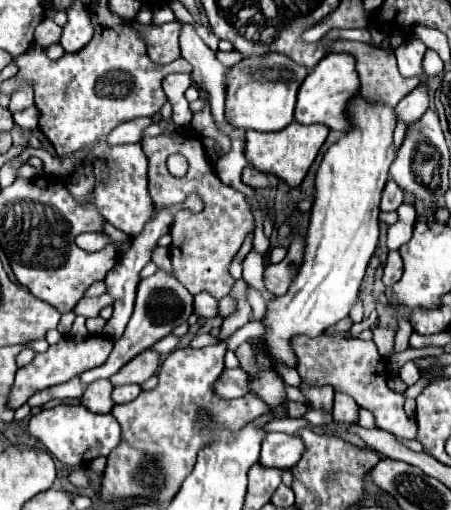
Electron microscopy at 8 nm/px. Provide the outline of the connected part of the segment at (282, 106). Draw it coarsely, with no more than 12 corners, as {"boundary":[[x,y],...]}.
{"boundary":[[272,53],[226,75],[226,121],[280,131],[308,69]]}

